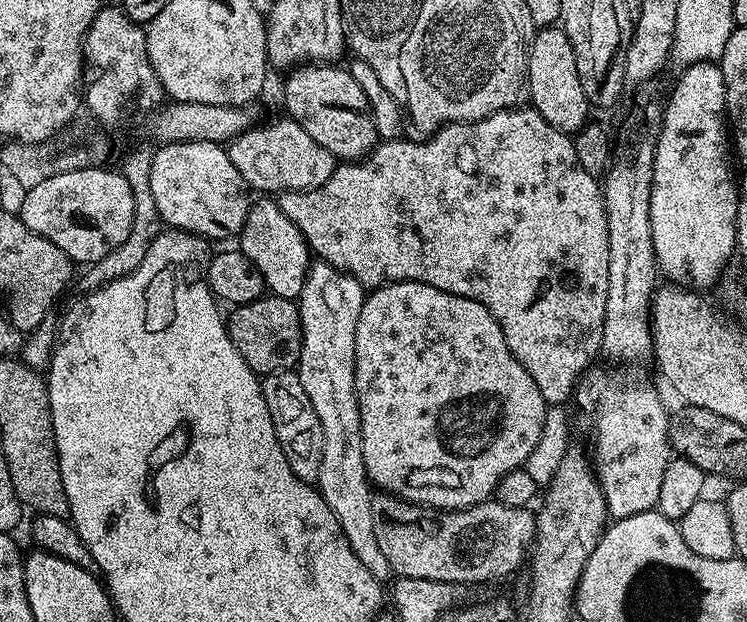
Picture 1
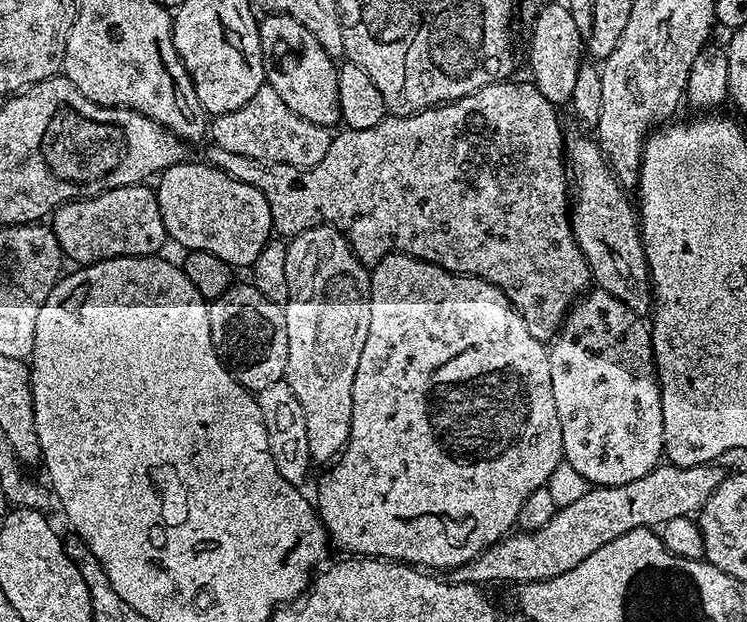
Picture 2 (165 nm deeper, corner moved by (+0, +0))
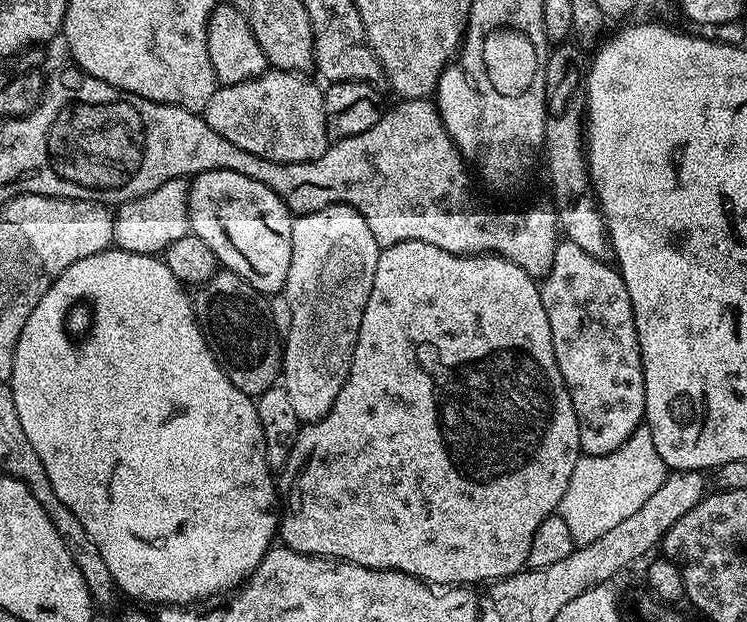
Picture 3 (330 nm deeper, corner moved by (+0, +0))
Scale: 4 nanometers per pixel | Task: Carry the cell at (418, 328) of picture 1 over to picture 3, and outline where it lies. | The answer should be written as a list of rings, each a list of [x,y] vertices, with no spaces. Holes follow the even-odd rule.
[[[398,242],[394,246],[383,249],[378,258],[378,270],[374,270],[374,290],[370,290],[370,302],[366,302],[366,310],[362,314],[362,326],[358,330],[358,342],[354,346],[354,354],[350,362],[350,374],[338,390],[338,398],[334,398],[334,406],[321,420],[305,423],[300,429],[298,438],[290,450],[288,460],[278,472],[278,536],[283,547],[293,548],[307,556],[326,556],[333,560],[348,560],[358,566],[380,568],[384,572],[404,572],[416,580],[422,580],[432,586],[484,586],[489,582],[505,580],[527,565],[530,554],[530,542],[534,542],[534,530],[542,526],[548,516],[559,509],[562,496],[570,485],[574,466],[580,459],[580,435],[578,434],[578,418],[574,414],[574,406],[570,402],[570,394],[562,374],[558,370],[558,362],[554,358],[554,342],[550,334],[550,318],[546,318],[546,306],[542,306],[540,285],[537,277],[526,274],[522,266],[510,262],[504,256],[485,254],[483,256],[459,256],[446,250],[438,250],[438,246],[430,246],[430,242]]]

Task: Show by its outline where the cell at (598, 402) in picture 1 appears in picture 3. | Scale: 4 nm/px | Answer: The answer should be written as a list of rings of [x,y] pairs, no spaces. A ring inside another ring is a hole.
[[[564,238],[557,243],[554,262],[539,285],[542,306],[550,318],[554,358],[578,418],[581,453],[610,454],[645,423],[642,354],[626,282],[611,263],[594,258]]]

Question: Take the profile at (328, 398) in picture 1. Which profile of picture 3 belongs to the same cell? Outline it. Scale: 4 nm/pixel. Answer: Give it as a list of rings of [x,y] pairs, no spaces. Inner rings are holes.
[[[327,204],[322,210],[296,216],[292,221],[290,274],[286,274],[282,293],[290,306],[290,330],[282,344],[282,387],[290,394],[294,414],[298,414],[301,422],[321,420],[334,406],[334,398],[338,398],[338,390],[342,390],[350,374],[362,314],[366,302],[370,302],[370,290],[374,290],[374,270],[378,270],[381,251],[374,234],[370,234],[370,226],[366,226],[366,218],[348,204]]]

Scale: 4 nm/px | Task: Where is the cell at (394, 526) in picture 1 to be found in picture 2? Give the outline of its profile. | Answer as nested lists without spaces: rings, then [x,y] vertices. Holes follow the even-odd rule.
[[[661,462],[650,474],[638,478],[634,482],[626,482],[622,486],[610,486],[602,488],[592,486],[570,505],[557,507],[554,518],[533,532],[523,530],[515,534],[509,534],[497,544],[492,544],[480,556],[476,556],[460,568],[453,568],[450,572],[451,583],[454,584],[474,584],[477,586],[489,586],[495,580],[513,580],[513,585],[529,584],[535,580],[549,580],[558,578],[558,574],[566,574],[578,566],[584,558],[590,558],[594,550],[598,550],[606,542],[614,542],[614,538],[622,538],[635,528],[659,529],[670,518],[682,518],[683,516],[695,517],[701,508],[706,506],[710,494],[718,490],[718,486],[724,481],[725,473],[716,469],[715,463],[699,464],[689,468],[679,468],[676,464]]]

